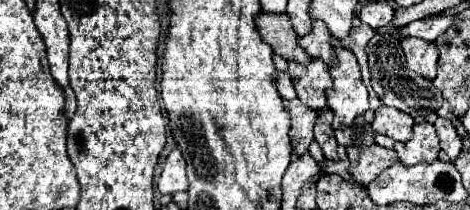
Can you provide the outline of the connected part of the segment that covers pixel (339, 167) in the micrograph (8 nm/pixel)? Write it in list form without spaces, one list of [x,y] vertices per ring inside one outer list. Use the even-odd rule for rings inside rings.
[[[340,145],[338,147],[338,161],[328,161],[328,159],[324,159],[322,163],[320,163],[320,171],[322,173],[336,173],[336,175],[340,175],[340,177],[344,177],[344,179],[350,179],[350,175],[348,175],[348,165],[350,165],[350,161],[348,161],[348,157],[346,157],[346,149]]]

